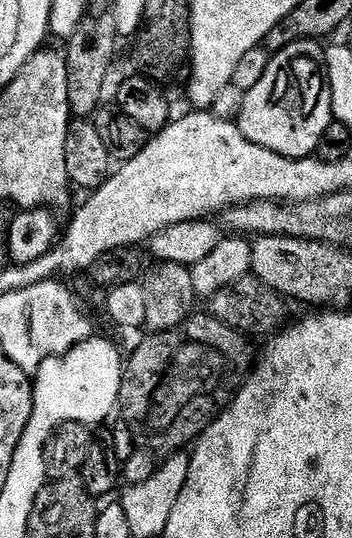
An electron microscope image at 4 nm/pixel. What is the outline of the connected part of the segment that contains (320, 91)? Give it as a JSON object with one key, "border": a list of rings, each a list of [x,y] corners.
{"border":[[[300,38],[269,57],[263,76],[246,90],[238,117],[242,136],[262,148],[287,158],[315,155],[322,132],[334,120],[328,83],[325,47],[319,41]]]}

